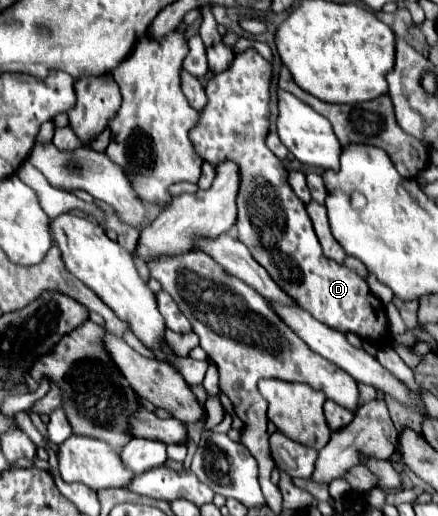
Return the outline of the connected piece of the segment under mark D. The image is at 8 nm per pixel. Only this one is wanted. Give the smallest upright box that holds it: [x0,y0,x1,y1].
[189,48,389,342]

